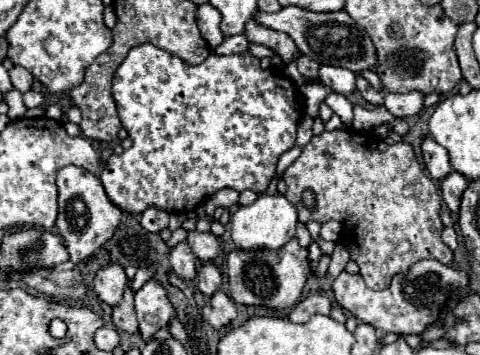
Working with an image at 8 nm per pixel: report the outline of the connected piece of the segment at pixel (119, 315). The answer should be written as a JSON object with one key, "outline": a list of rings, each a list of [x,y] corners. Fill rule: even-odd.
{"outline":[[[126,289],[122,303],[114,307],[112,321],[114,321],[116,329],[120,329],[120,331],[126,331],[126,333],[138,331],[138,319],[134,313],[134,293],[130,289]]]}

